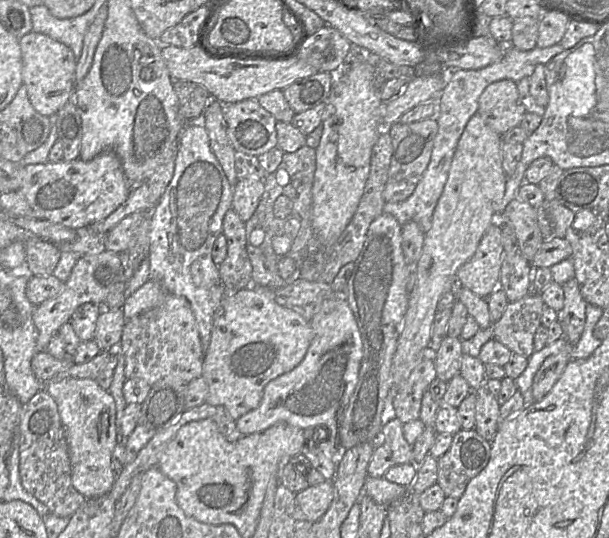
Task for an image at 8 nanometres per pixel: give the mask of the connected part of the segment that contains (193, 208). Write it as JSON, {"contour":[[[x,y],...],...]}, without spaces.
{"contour":[[[201,117],[201,121],[187,121],[187,124],[185,125],[183,131],[181,132],[179,137],[179,148],[175,158],[175,168],[174,168],[173,177],[169,182],[169,184],[167,185],[159,201],[155,205],[155,208],[150,211],[138,211],[138,212],[151,212],[151,219],[149,224],[149,254],[148,254],[149,264],[150,264],[149,279],[158,281],[168,293],[174,294],[176,296],[181,296],[188,301],[198,326],[198,331],[199,331],[199,335],[200,335],[200,339],[201,339],[204,351],[208,347],[210,342],[214,313],[217,307],[219,306],[219,304],[221,303],[222,298],[225,295],[225,287],[220,278],[218,266],[213,262],[211,253],[212,253],[212,248],[215,240],[223,232],[224,216],[228,210],[232,209],[233,189],[234,187],[230,185],[222,169],[221,164],[219,163],[217,157],[215,156],[215,154],[213,153],[210,147],[209,136],[207,134],[207,131],[204,125],[202,124],[202,117]]]}

